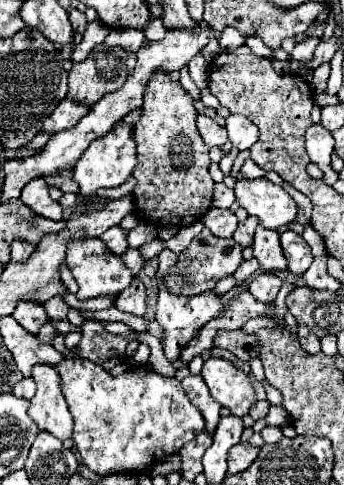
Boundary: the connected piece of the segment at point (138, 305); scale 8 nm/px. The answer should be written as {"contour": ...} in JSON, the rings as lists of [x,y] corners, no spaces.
{"contour":[[[134,278],[134,284],[130,284],[130,288],[126,288],[126,292],[122,292],[122,296],[116,298],[114,306],[118,310],[130,312],[134,316],[144,316],[144,310],[146,310],[146,288],[144,288],[144,284],[138,278]]]}

